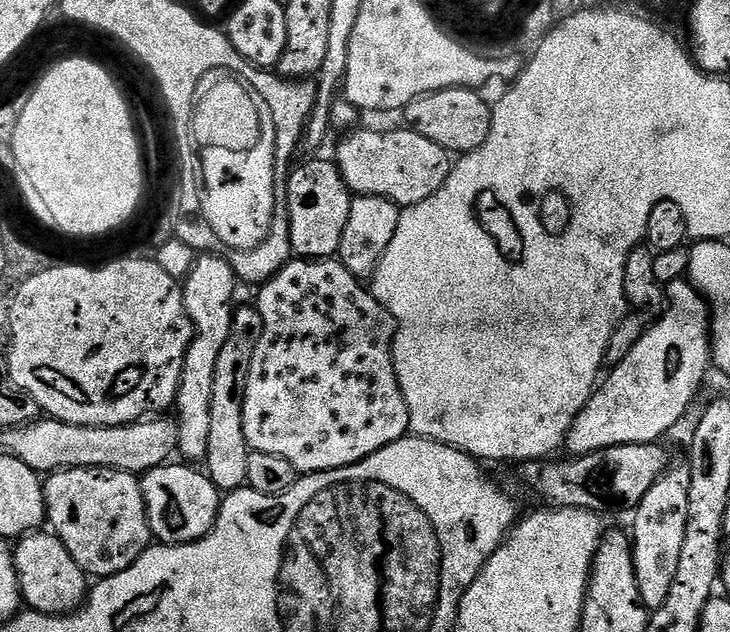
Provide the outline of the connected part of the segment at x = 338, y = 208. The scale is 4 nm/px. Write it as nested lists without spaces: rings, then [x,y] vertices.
[[[331,159],[308,160],[301,168],[291,169],[292,177],[288,180],[288,236],[287,243],[291,244],[297,257],[310,260],[332,258],[339,253],[342,242],[342,230],[346,230],[346,222],[350,219],[350,206],[354,194],[346,186],[342,174]]]

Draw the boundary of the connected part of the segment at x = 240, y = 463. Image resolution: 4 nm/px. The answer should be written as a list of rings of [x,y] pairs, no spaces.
[[[254,306],[237,307],[232,314],[230,338],[222,345],[218,363],[214,365],[214,391],[210,394],[210,450],[206,461],[206,474],[221,493],[235,492],[245,487],[246,469],[250,466],[250,449],[246,442],[246,430],[242,430],[242,410],[246,394],[246,378],[250,378],[250,362],[254,362],[254,350],[258,350],[258,338],[262,338],[262,314]]]

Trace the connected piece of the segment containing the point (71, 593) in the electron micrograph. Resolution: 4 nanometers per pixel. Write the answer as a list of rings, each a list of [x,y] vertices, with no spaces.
[[[33,530],[27,536],[19,537],[15,541],[12,557],[20,595],[31,611],[62,616],[76,611],[84,603],[90,591],[89,577],[80,569],[78,562],[70,558],[70,550],[66,550],[66,546],[51,531]]]

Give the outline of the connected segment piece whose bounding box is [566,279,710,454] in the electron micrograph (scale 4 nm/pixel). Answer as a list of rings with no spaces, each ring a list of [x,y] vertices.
[[[687,279],[675,280],[666,285],[666,307],[661,311],[658,319],[649,327],[647,332],[642,334],[642,338],[634,346],[634,350],[630,350],[630,354],[626,354],[626,358],[622,358],[622,362],[618,362],[612,369],[612,373],[605,375],[599,381],[598,387],[593,392],[591,398],[586,402],[586,406],[578,414],[578,418],[572,424],[571,430],[568,432],[566,448],[572,454],[591,454],[609,448],[610,446],[622,446],[623,444],[654,444],[657,443],[684,415],[688,412],[688,407],[696,400],[696,395],[700,392],[700,387],[704,384],[704,375],[707,374],[708,368],[710,372],[710,313],[708,304],[704,301],[704,297],[700,295],[700,291],[694,287]]]

